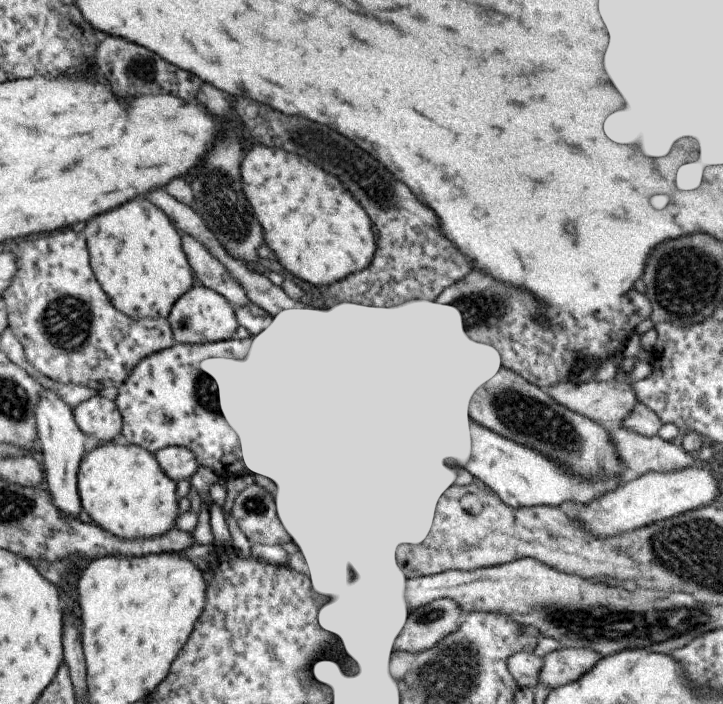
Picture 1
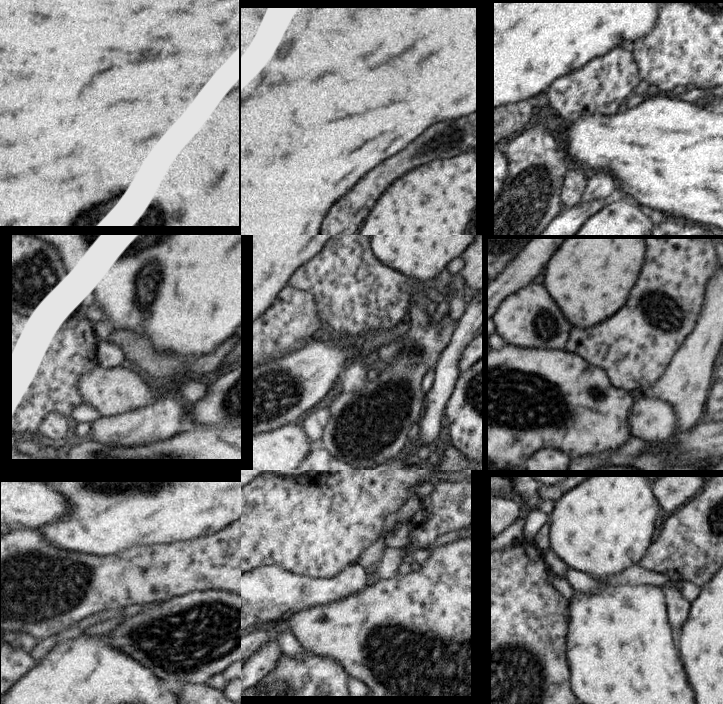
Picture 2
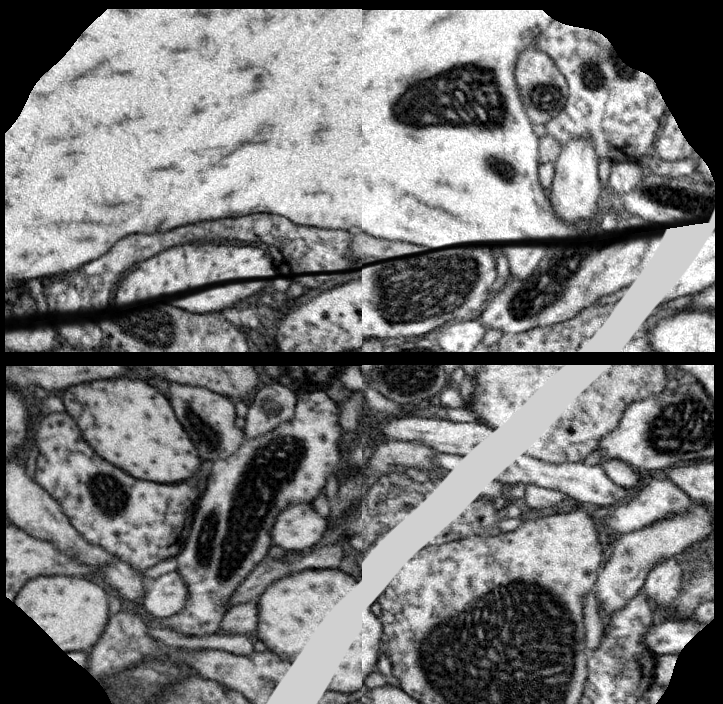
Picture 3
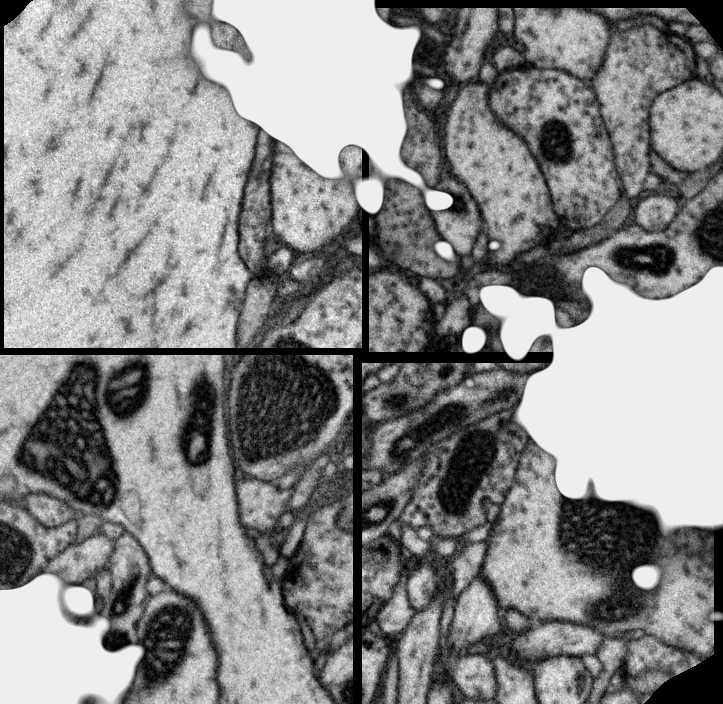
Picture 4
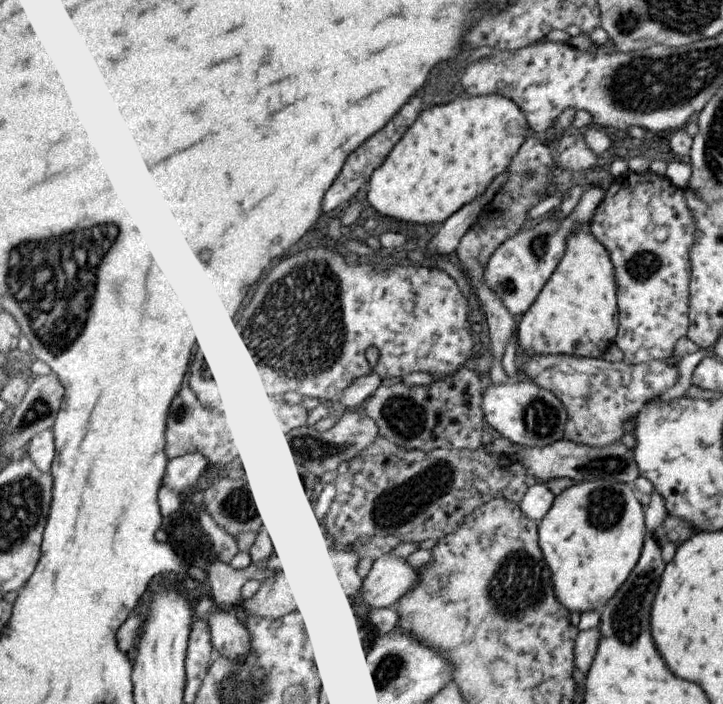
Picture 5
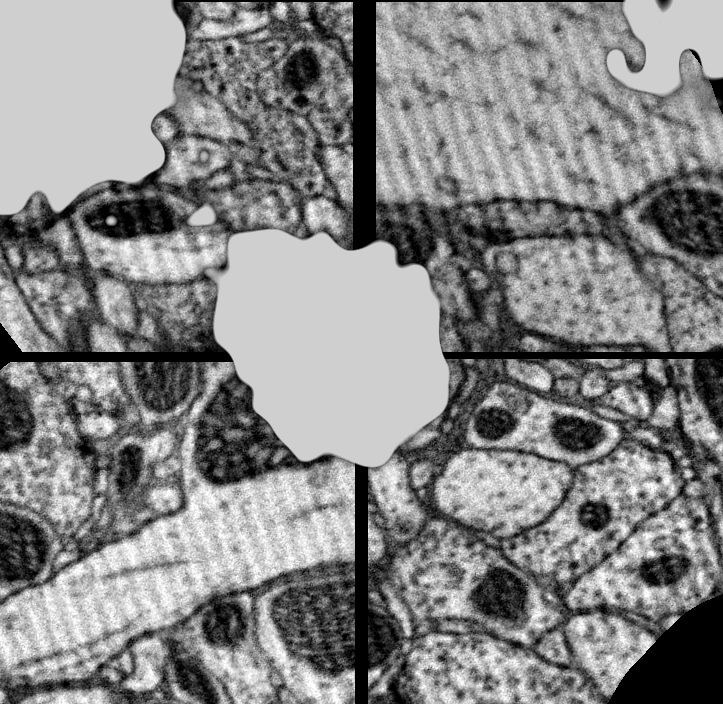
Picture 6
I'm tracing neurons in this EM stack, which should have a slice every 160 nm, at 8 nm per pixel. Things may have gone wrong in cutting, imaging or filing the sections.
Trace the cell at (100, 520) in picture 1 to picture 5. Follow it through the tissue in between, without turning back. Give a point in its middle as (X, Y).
(592, 537)

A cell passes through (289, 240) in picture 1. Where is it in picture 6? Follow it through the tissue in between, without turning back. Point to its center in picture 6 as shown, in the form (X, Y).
(582, 291)

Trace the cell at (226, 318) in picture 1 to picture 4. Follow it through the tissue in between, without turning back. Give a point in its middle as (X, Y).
(456, 212)

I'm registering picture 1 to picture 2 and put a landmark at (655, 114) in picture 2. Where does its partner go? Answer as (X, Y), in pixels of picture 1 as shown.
(93, 102)

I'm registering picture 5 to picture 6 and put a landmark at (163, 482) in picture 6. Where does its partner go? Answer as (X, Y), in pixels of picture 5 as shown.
(42, 372)

